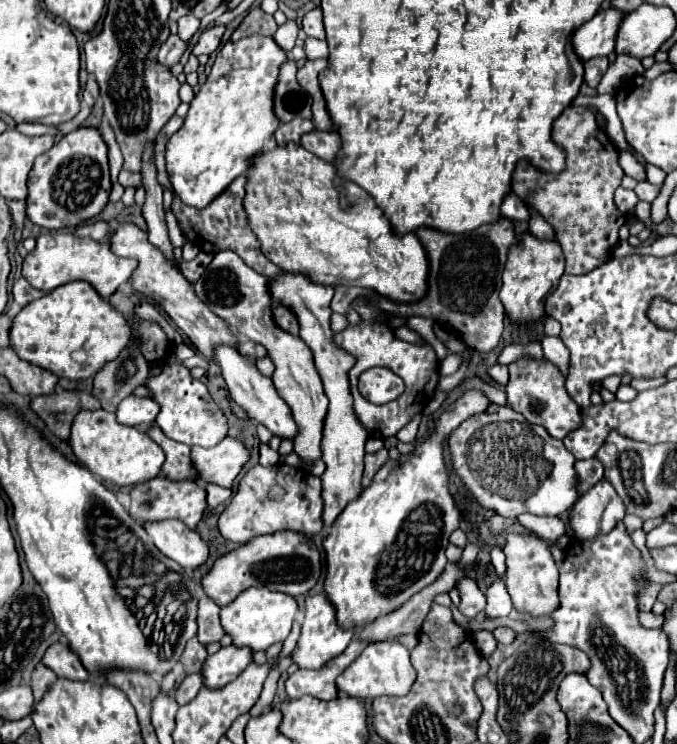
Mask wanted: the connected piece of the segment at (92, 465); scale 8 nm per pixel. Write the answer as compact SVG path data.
M97 409L97 411L81 411L73 419L69 445L79 461L85 461L87 469L95 475L99 475L105 481L111 481L119 487L133 487L141 481L149 481L159 475L161 465L165 461L165 453L161 447L145 437L143 431L135 427L119 425L115 415Z

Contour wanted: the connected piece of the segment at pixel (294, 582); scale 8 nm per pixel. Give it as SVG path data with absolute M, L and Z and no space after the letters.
M277 531L275 535L261 535L239 545L231 553L219 557L213 569L203 577L203 591L219 605L233 601L249 587L265 587L269 591L289 593L293 597L309 593L321 577L321 555L311 543L311 535L297 531Z

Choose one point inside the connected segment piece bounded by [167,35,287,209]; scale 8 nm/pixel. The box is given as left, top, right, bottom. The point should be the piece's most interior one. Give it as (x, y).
(231, 117)

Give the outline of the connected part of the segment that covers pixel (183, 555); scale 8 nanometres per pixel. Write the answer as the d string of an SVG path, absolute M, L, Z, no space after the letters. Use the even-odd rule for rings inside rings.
M177 519L143 525L155 547L183 569L199 569L209 559L209 545L201 535Z

